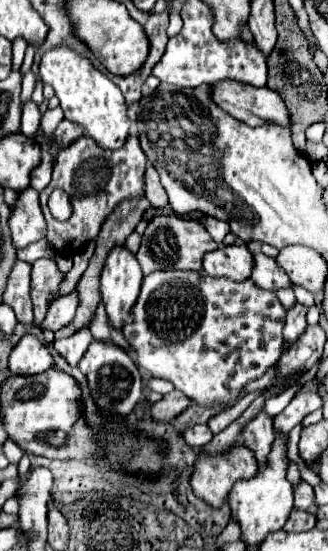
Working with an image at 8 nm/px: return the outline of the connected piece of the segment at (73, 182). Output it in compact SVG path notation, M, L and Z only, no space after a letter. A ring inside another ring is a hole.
M81 136L69 146L59 150L57 164L53 168L53 180L49 186L41 192L41 208L47 220L47 242L51 248L55 248L59 254L73 254L77 248L81 248L85 242L91 242L97 238L105 218L123 202L129 198L141 198L145 188L145 154L139 146L137 136L129 136L125 142L125 148L119 148L117 152L105 152L103 148L97 148L97 144L89 136ZM61 188L69 194L73 214L69 220L55 220L49 212L47 198L49 194Z

